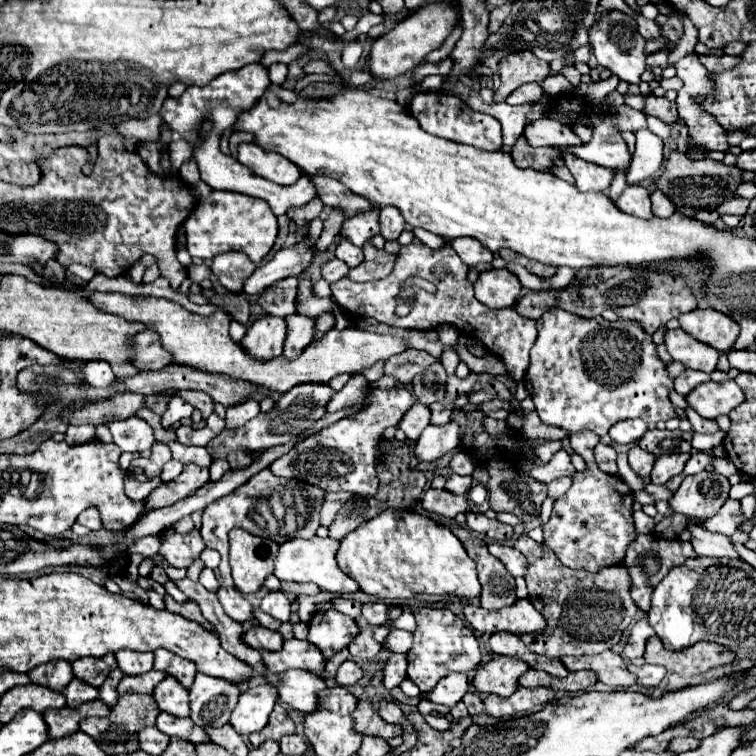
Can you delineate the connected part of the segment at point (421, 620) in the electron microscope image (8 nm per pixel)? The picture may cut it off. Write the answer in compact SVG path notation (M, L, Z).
M436 607L414 609L414 617L416 617L414 645L406 655L408 655L408 679L412 679L420 687L420 691L430 691L448 673L454 671L466 673L480 663L482 659L480 647L462 617L454 615L450 609L436 609Z

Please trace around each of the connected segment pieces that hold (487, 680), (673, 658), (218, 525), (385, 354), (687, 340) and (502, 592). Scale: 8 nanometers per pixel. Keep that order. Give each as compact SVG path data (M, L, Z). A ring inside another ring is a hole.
M496 655L492 661L480 665L476 669L472 685L478 693L494 693L508 697L518 687L518 677L528 669L528 663L508 657L508 655Z
M654 635L646 641L644 661L652 665L662 665L666 671L692 679L696 675L706 673L712 667L732 663L734 653L718 643L708 643L708 641L694 643L694 647L686 647L684 651L668 651L662 647L660 639Z
M264 469L254 477L250 477L244 485L234 489L230 495L216 499L203 510L200 535L206 547L214 547L222 555L222 561L228 561L228 531L234 527L256 527L258 537L266 537L276 543L284 543L296 537L312 539L316 535L316 529L320 527L320 507L324 503L324 497L326 491L322 491L316 485L276 477L272 471ZM286 527L312 527L312 529L296 529L294 535L290 535Z
M94 291L84 299L90 301L102 313L120 315L130 323L142 323L142 325L146 325L146 329L158 333L162 349L172 355L174 363L188 365L192 369L200 369L206 373L226 375L226 377L236 379L236 381L240 379L240 381L252 383L256 387L262 387L270 393L272 391L284 393L300 383L326 383L332 377L336 377L338 373L350 373L348 383L327 403L326 409L332 413L336 413L340 409L348 409L366 397L369 384L362 375L364 369L372 367L380 359L388 359L396 353L402 353L404 349L408 349L406 341L398 339L398 337L378 335L378 333L370 333L370 331L362 331L362 329L344 329L344 331L330 329L324 337L314 339L294 359L278 355L274 359L262 361L262 359L254 359L240 343L236 343L230 337L230 333L228 333L230 317L224 311L216 311L210 317L202 317L202 315L190 313L188 309L184 309L182 305L178 305L170 299L142 297L142 295L132 297L126 293L98 293L98 291Z
M682 329L668 331L664 343L674 361L680 361L686 367L698 369L704 373L712 373L716 369L720 353L714 347L710 347L708 343L694 339L686 331L682 331Z
M448 525L448 529L462 541L470 559L478 567L478 579L482 585L480 605L484 609L502 609L506 605L512 605L516 601L516 593L514 593L516 585L514 585L514 577L508 575L508 569L498 559L494 559L486 543L474 537L468 529L456 525Z

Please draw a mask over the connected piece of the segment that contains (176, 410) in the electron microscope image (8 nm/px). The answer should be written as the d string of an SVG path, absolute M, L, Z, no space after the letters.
M176 395L176 397L170 399L168 409L166 409L166 413L162 415L162 425L164 425L164 427L170 427L172 423L180 421L182 417L190 417L192 411L194 411L194 407L192 407L188 401L184 401L182 397Z

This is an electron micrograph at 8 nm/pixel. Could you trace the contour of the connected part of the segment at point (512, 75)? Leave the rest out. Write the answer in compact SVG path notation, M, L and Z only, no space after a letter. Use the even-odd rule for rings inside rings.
M514 51L498 63L500 87L496 91L496 101L504 101L514 89L526 83L542 83L550 75L550 65L538 59L532 51Z

